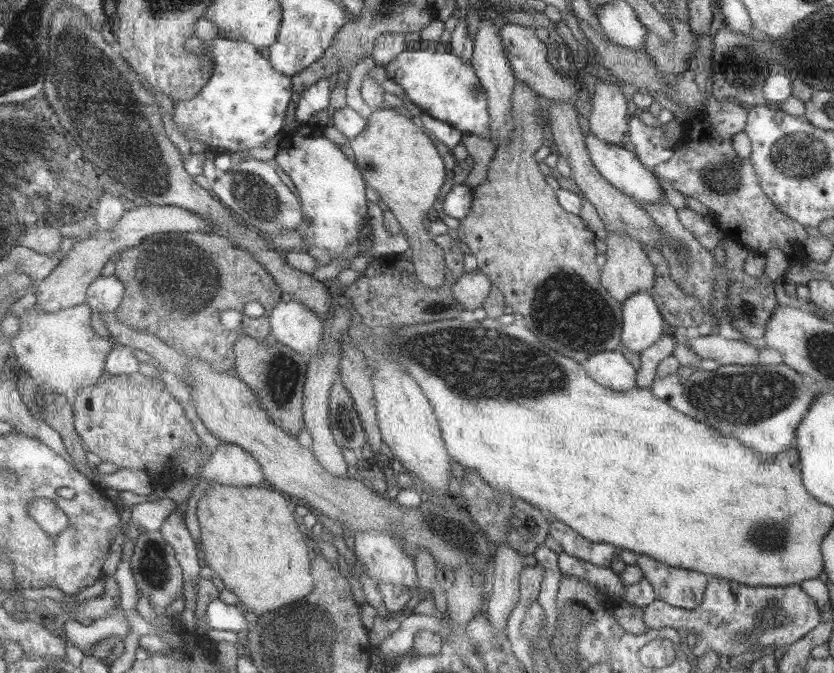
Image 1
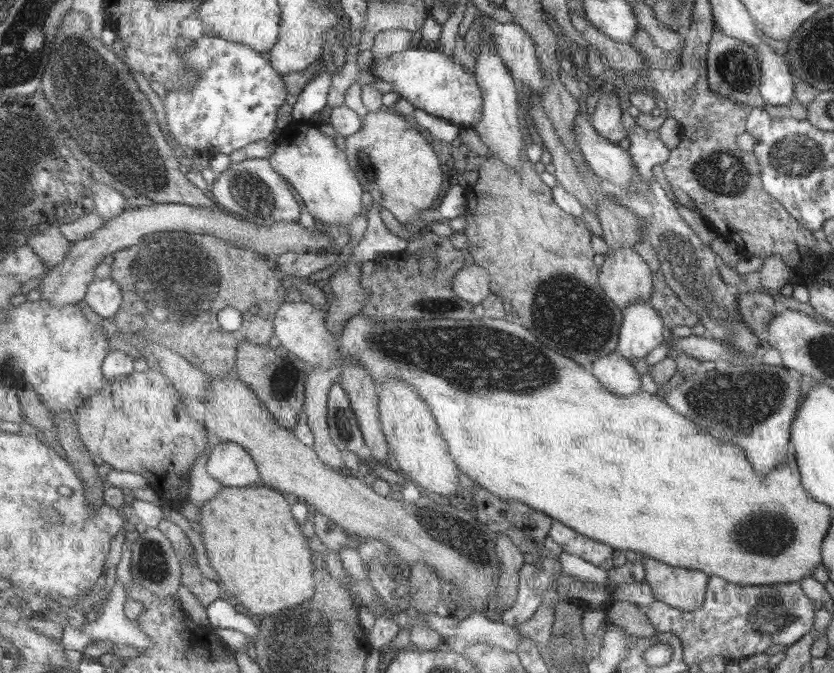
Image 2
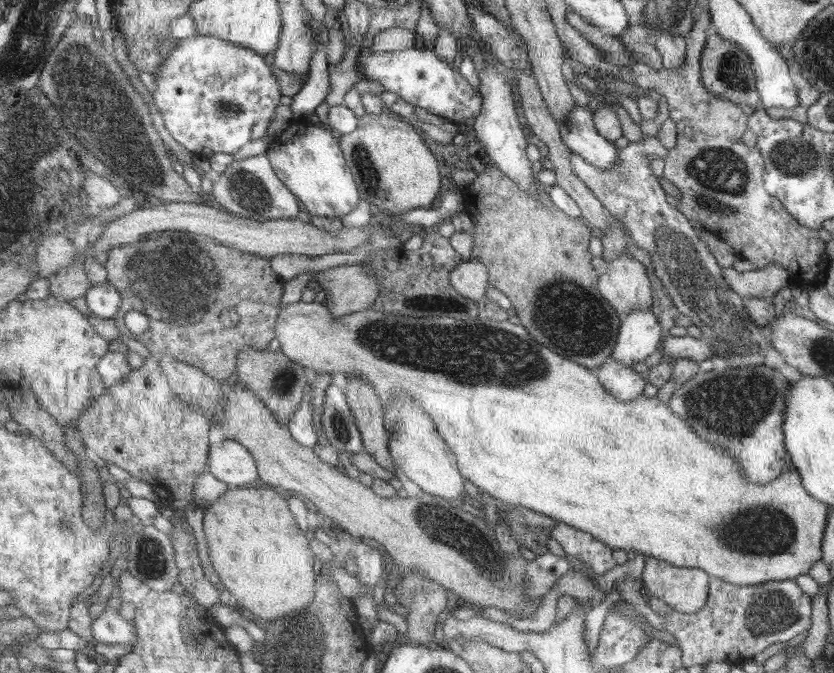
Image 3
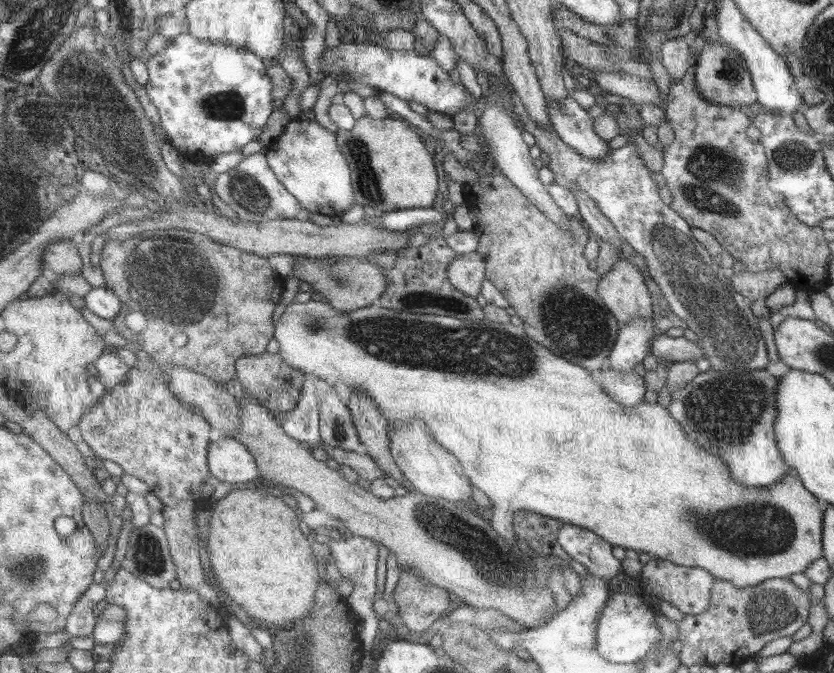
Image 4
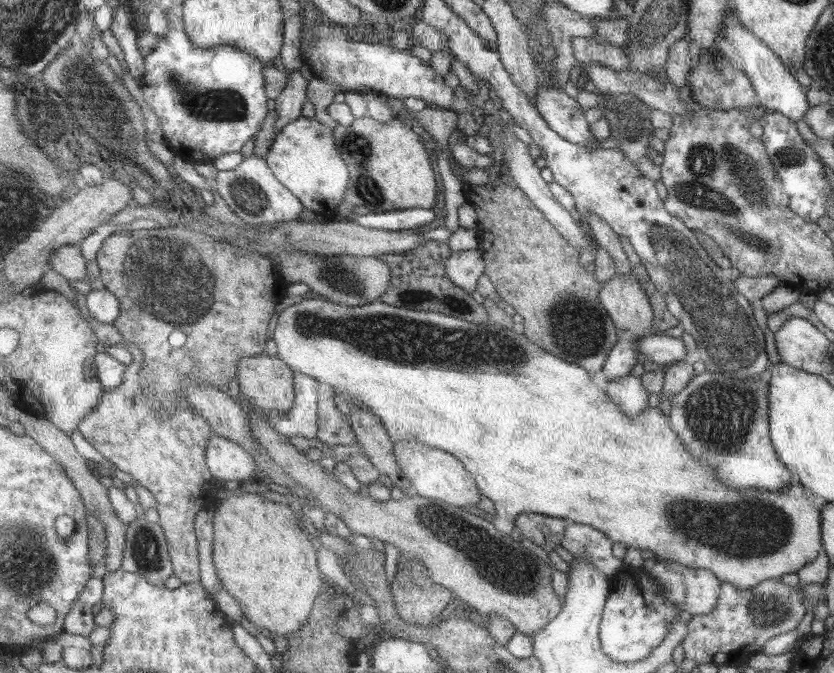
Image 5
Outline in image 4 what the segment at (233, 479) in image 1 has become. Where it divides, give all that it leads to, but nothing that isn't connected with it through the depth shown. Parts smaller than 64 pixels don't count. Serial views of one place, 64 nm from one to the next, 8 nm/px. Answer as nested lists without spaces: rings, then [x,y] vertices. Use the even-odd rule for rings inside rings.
[[[221,438],[209,448],[211,474],[225,484],[249,484],[261,478],[255,454],[239,438]]]

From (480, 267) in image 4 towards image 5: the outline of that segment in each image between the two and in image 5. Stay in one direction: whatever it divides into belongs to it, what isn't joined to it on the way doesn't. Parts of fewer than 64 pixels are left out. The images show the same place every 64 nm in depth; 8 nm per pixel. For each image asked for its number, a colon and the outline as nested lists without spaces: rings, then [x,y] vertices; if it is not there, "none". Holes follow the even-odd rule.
5: [[[469,250],[469,252],[455,252],[447,260],[447,274],[449,280],[461,288],[467,294],[477,292],[477,282],[483,274],[487,274],[487,262],[481,250]]]

